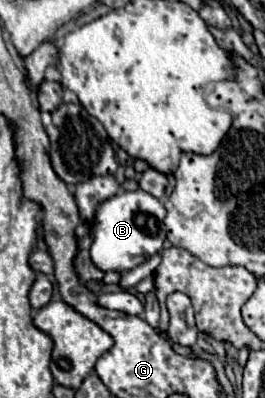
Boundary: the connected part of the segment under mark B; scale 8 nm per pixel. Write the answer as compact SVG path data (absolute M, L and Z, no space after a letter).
M137 189L137 191L123 191L115 197L99 203L93 227L91 227L91 261L101 271L115 271L125 273L135 269L137 265L145 263L151 255L163 249L165 239L165 219L167 211L159 199L153 195Z

